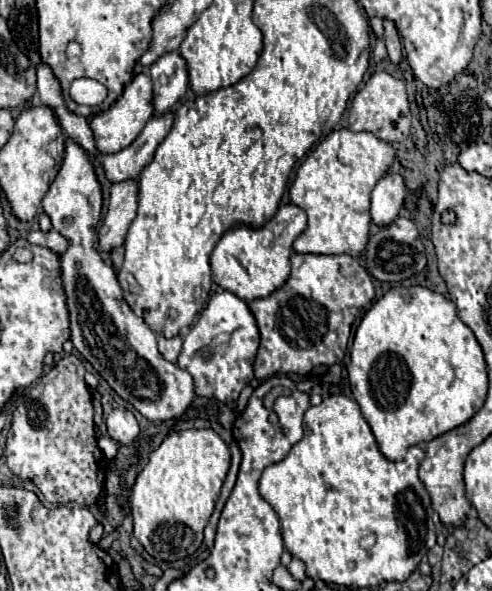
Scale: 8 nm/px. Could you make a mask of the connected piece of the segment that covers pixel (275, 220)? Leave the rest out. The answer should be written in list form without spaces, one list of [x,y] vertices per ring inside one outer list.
[[[295,204],[279,206],[277,214],[261,228],[251,228],[237,224],[229,228],[217,242],[211,254],[213,282],[221,288],[237,294],[241,300],[251,302],[255,298],[265,298],[273,290],[285,284],[289,278],[289,256],[293,250],[293,240],[307,228],[307,214]]]

